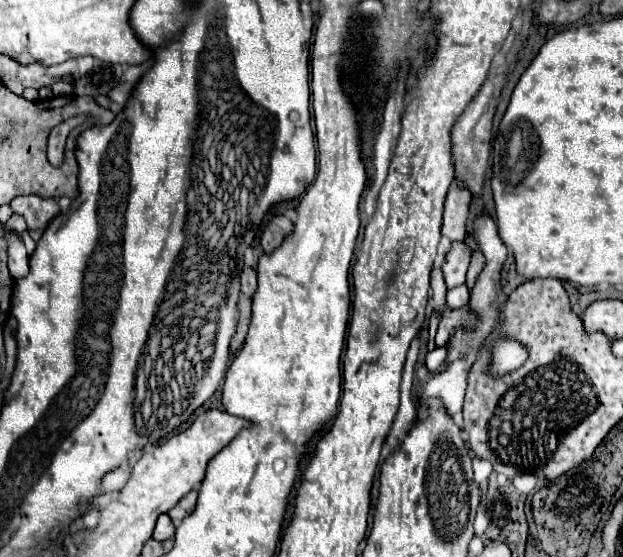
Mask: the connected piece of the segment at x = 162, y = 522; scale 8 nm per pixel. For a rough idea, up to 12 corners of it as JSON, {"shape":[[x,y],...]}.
{"shape":[[161,514],[153,530],[155,540],[175,534],[169,514]]}

